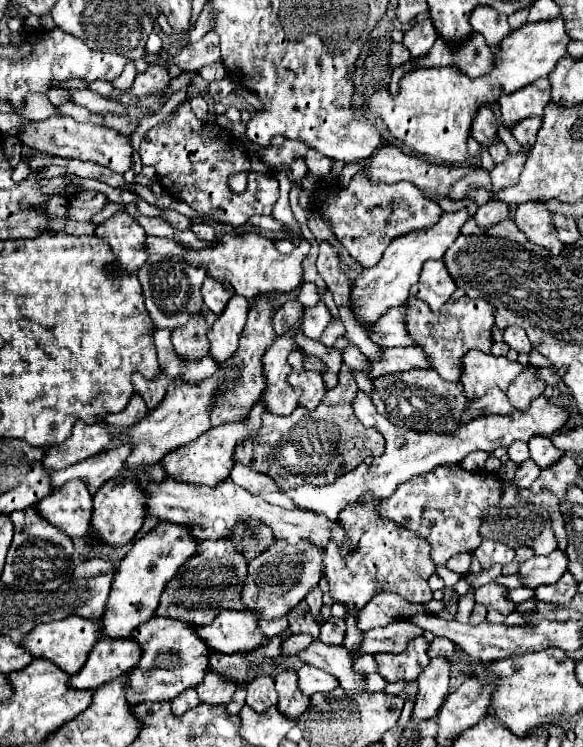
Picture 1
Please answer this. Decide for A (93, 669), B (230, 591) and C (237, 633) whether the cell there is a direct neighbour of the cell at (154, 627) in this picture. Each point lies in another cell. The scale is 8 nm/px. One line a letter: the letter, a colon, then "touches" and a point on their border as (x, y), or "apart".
A: touches (140, 653)
B: touches (176, 620)
C: touches (202, 640)

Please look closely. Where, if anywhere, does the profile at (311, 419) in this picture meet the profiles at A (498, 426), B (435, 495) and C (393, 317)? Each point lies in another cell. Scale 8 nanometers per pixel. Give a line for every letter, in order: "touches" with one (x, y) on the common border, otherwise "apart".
A: touches (367, 426)
B: apart
C: apart

